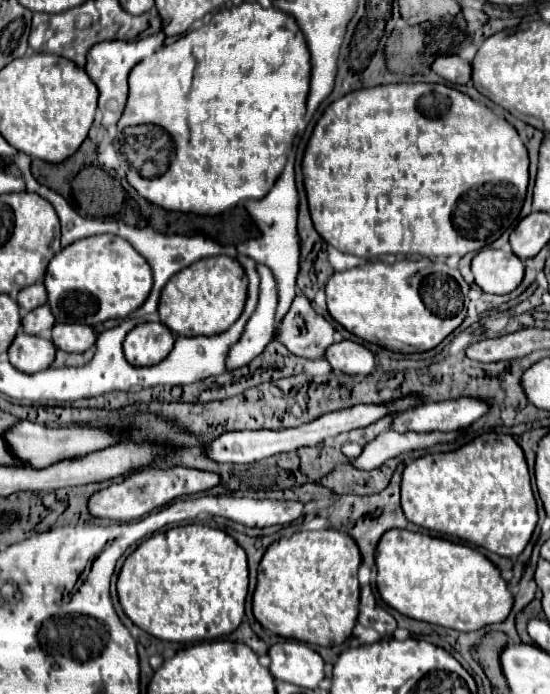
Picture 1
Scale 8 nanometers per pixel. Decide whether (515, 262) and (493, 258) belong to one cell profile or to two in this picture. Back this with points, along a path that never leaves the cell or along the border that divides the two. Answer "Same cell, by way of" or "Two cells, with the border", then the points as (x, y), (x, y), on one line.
Same cell, by way of (505, 274)

